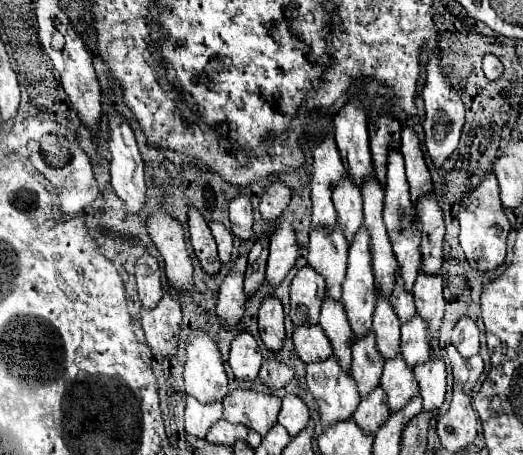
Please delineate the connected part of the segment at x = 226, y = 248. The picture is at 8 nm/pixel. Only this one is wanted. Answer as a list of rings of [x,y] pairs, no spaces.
[[[219,222],[209,224],[209,228],[211,228],[211,234],[213,234],[215,242],[217,242],[217,250],[219,250],[221,262],[229,264],[231,262],[231,254],[233,254],[233,236],[231,236],[231,232]]]

